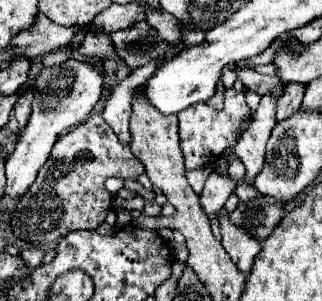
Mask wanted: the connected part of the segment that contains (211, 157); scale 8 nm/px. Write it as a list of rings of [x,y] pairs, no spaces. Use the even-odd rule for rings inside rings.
[[[226,90],[224,98],[224,110],[214,110],[208,104],[194,104],[184,108],[178,114],[180,120],[180,140],[182,140],[182,150],[184,150],[184,166],[186,170],[194,168],[204,168],[216,162],[222,152],[232,146],[238,140],[240,126],[252,118],[252,110],[246,104],[246,96],[236,92],[236,90]]]

